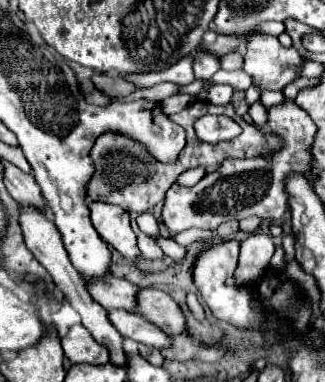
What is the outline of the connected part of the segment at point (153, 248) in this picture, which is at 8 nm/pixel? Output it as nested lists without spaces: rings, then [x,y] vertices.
[[[132,215],[132,229],[134,229],[136,237],[138,237],[138,247],[140,247],[142,255],[146,255],[146,259],[164,259],[164,257],[166,257],[164,251],[162,251],[160,245],[158,245],[158,239],[140,231],[140,227],[138,227],[136,221],[134,221],[134,215]]]

